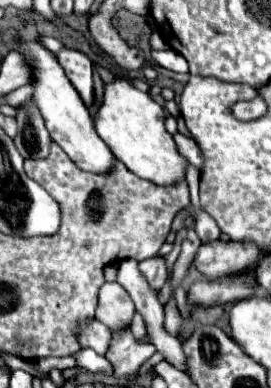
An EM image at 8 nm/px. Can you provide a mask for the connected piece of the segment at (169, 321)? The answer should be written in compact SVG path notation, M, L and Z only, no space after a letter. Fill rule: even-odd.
M171 298L167 304L165 304L165 328L169 334L177 336L179 328L181 328L181 322L183 318L179 316L179 312L175 310L175 298Z

